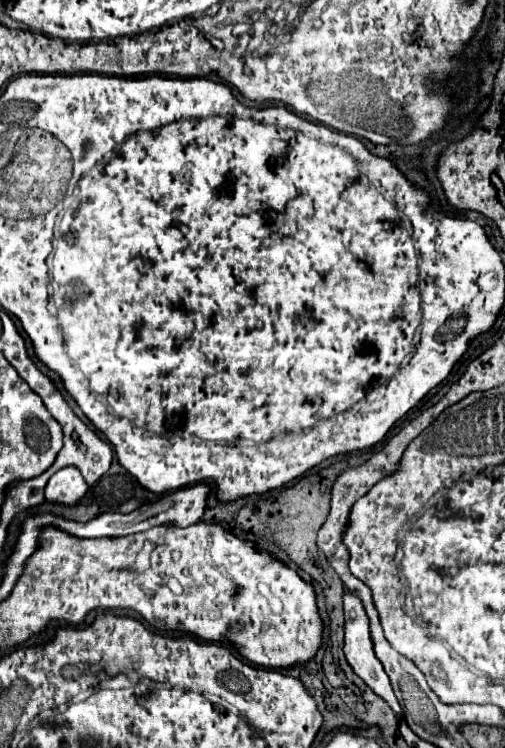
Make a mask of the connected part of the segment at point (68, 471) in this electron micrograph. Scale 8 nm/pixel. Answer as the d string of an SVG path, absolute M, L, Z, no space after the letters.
M62 468L58 470L46 484L46 500L58 504L76 504L86 494L88 484L82 480L78 468Z

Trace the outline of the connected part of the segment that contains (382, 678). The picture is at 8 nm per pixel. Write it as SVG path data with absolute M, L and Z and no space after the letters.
M344 588L344 614L346 614L346 626L344 626L344 654L346 654L346 660L348 664L354 668L354 672L382 698L388 702L388 706L398 714L402 716L402 708L392 692L392 686L390 686L390 680L388 680L388 674L384 672L384 668L380 668L380 660L376 660L374 656L374 650L372 650L372 640L370 640L370 632L368 632L368 616L364 612L364 606L360 604L360 598L358 596L352 596L352 592L348 592L348 588Z

